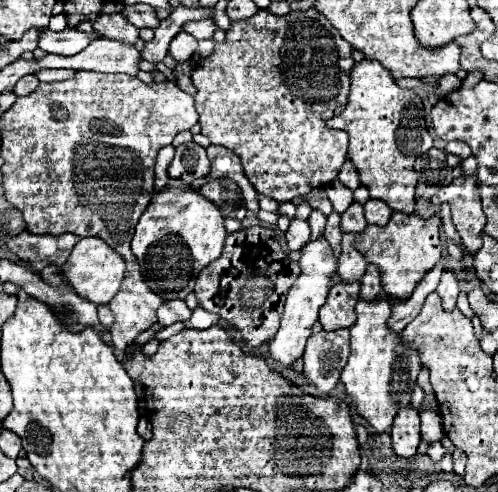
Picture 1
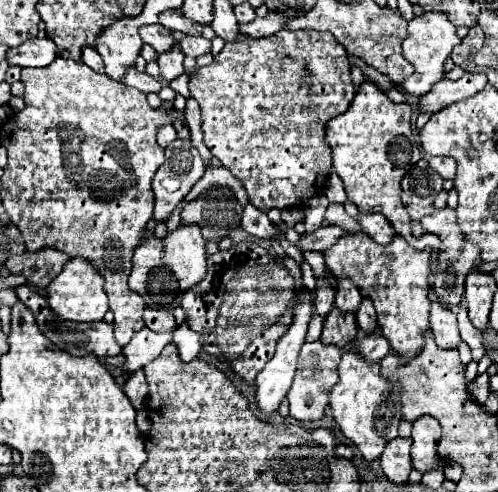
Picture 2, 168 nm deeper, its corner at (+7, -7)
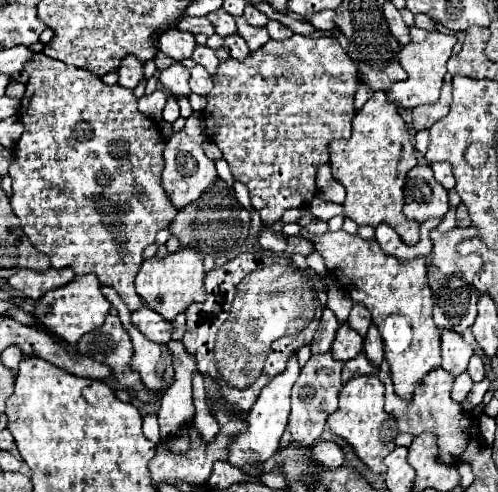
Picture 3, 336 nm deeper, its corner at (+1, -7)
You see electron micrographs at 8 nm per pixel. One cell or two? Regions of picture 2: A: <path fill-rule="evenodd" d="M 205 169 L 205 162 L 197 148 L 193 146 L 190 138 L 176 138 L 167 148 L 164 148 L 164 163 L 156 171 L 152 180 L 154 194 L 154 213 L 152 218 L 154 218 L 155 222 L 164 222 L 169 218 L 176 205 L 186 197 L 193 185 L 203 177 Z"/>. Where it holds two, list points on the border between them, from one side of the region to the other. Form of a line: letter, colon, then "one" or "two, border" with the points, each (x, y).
A: one

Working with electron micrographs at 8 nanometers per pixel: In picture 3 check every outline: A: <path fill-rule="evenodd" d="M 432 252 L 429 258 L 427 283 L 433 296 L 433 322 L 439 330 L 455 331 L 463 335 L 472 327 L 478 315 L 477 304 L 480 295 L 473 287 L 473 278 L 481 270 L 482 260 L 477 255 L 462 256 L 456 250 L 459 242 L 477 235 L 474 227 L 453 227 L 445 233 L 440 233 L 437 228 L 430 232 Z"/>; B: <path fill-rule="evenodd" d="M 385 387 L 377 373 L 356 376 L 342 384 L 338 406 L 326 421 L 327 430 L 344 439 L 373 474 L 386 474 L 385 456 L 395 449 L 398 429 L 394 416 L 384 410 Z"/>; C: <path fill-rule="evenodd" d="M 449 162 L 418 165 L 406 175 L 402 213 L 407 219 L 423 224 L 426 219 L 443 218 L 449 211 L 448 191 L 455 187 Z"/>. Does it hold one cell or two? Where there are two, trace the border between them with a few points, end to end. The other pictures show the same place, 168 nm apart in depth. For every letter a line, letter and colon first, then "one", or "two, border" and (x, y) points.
A: one
B: one
C: two, border (430, 165), (434, 178), (447, 191)

